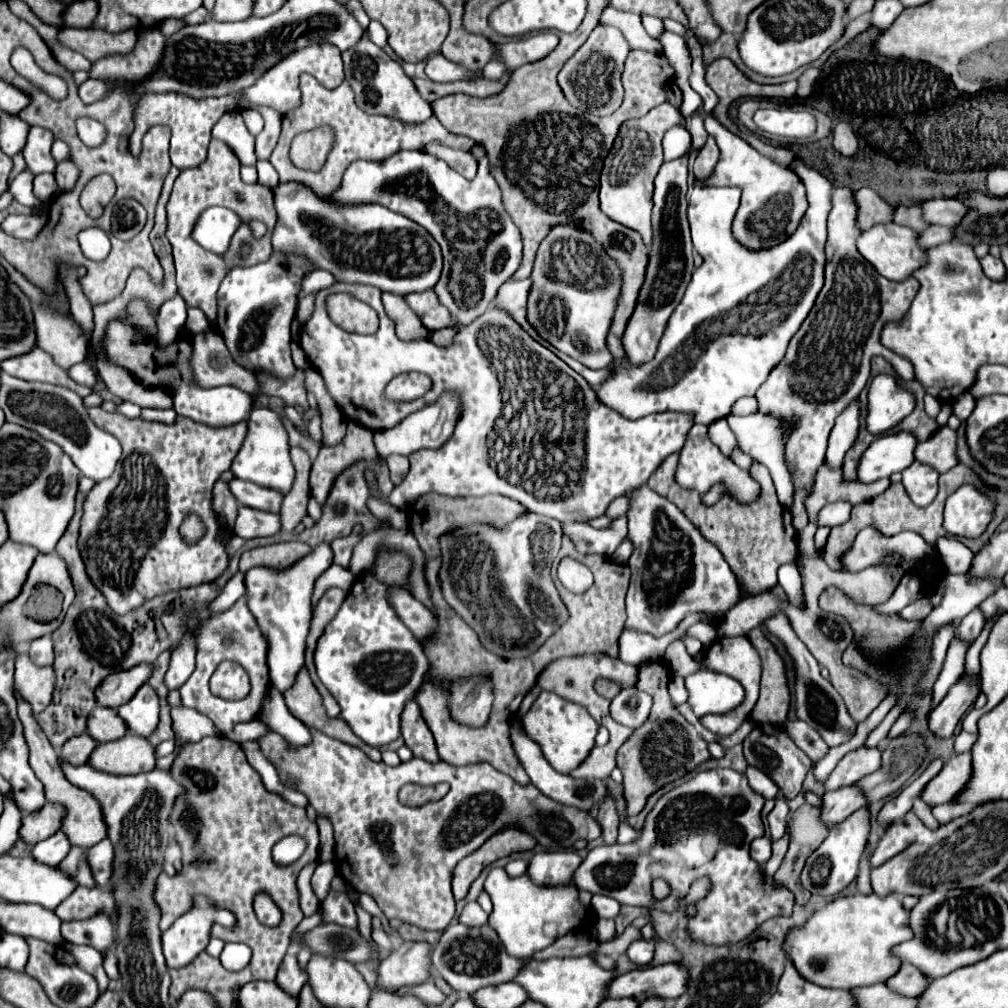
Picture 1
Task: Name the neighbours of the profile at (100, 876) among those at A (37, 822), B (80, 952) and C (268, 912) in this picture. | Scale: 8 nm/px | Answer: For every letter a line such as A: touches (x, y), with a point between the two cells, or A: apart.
A: apart
B: apart
C: apart

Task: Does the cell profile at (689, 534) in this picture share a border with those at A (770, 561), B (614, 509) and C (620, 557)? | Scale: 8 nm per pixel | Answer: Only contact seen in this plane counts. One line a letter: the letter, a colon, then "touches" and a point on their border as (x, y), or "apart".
A: touches (694, 526)
B: touches (628, 504)
C: touches (633, 549)

